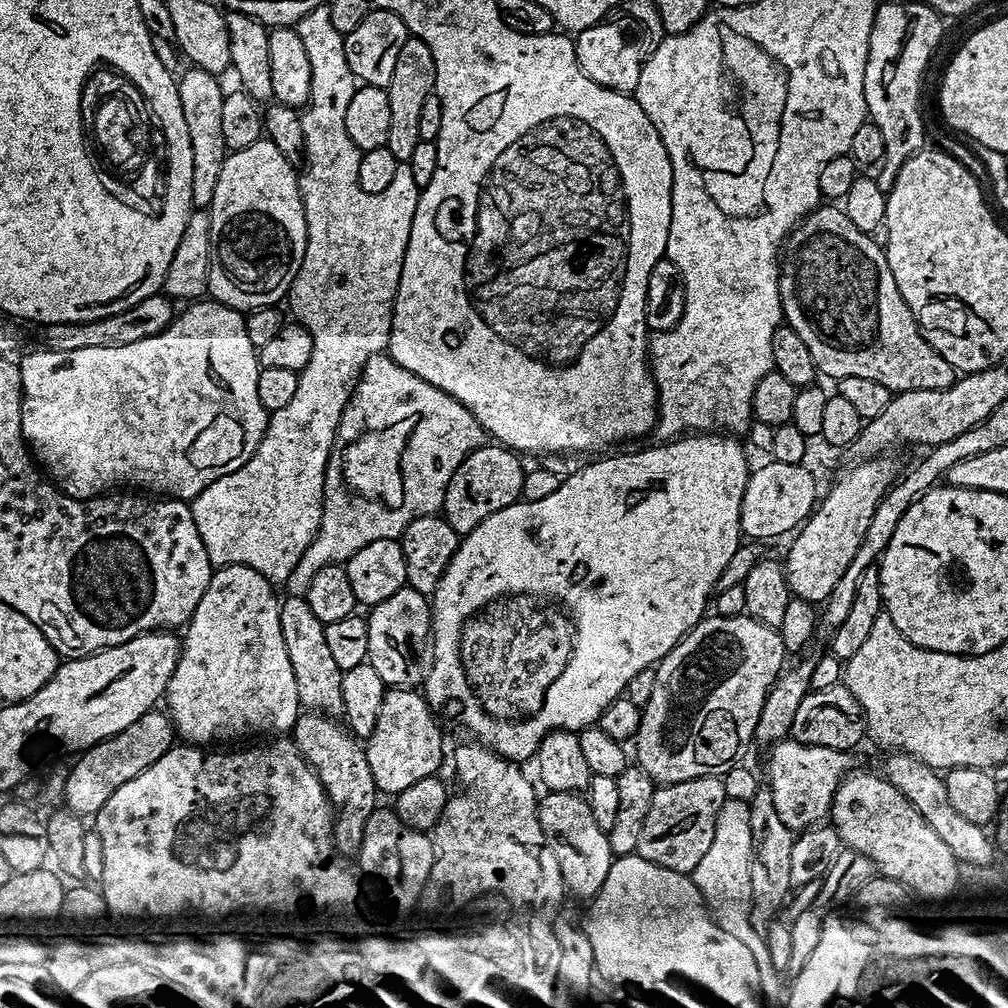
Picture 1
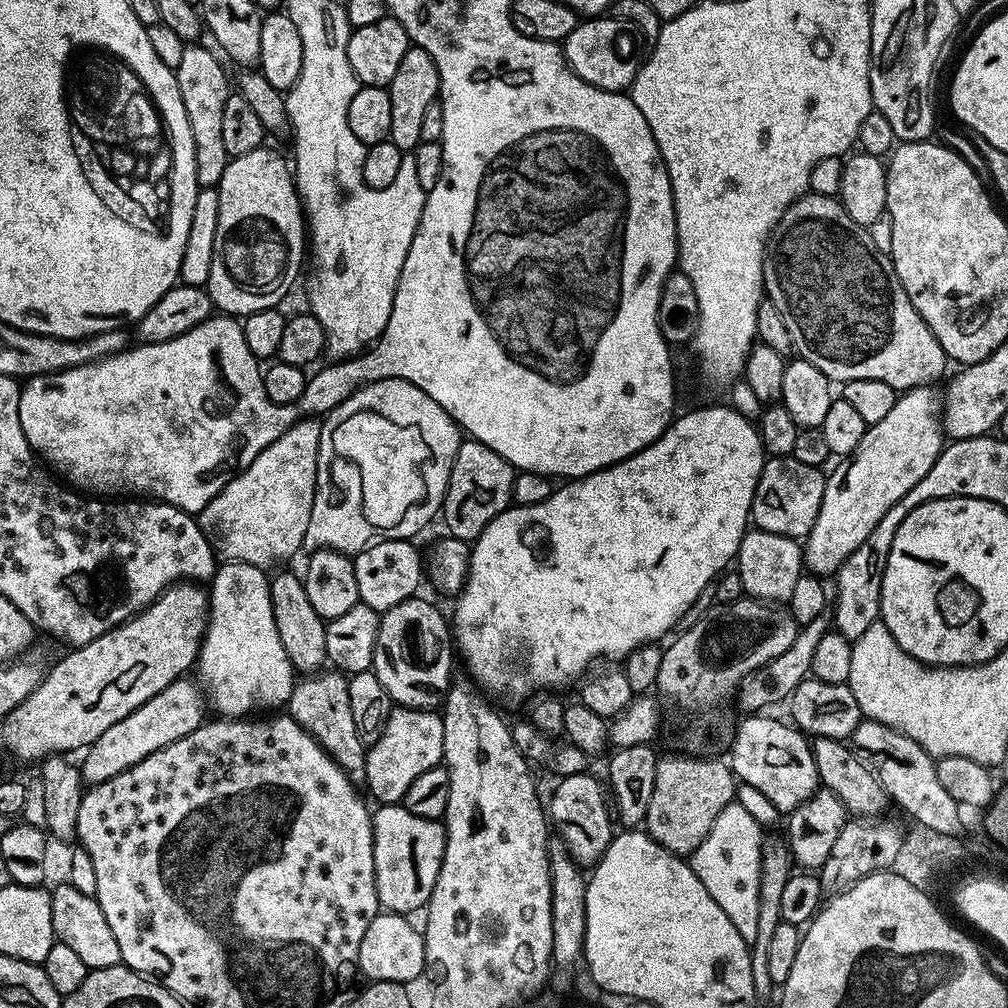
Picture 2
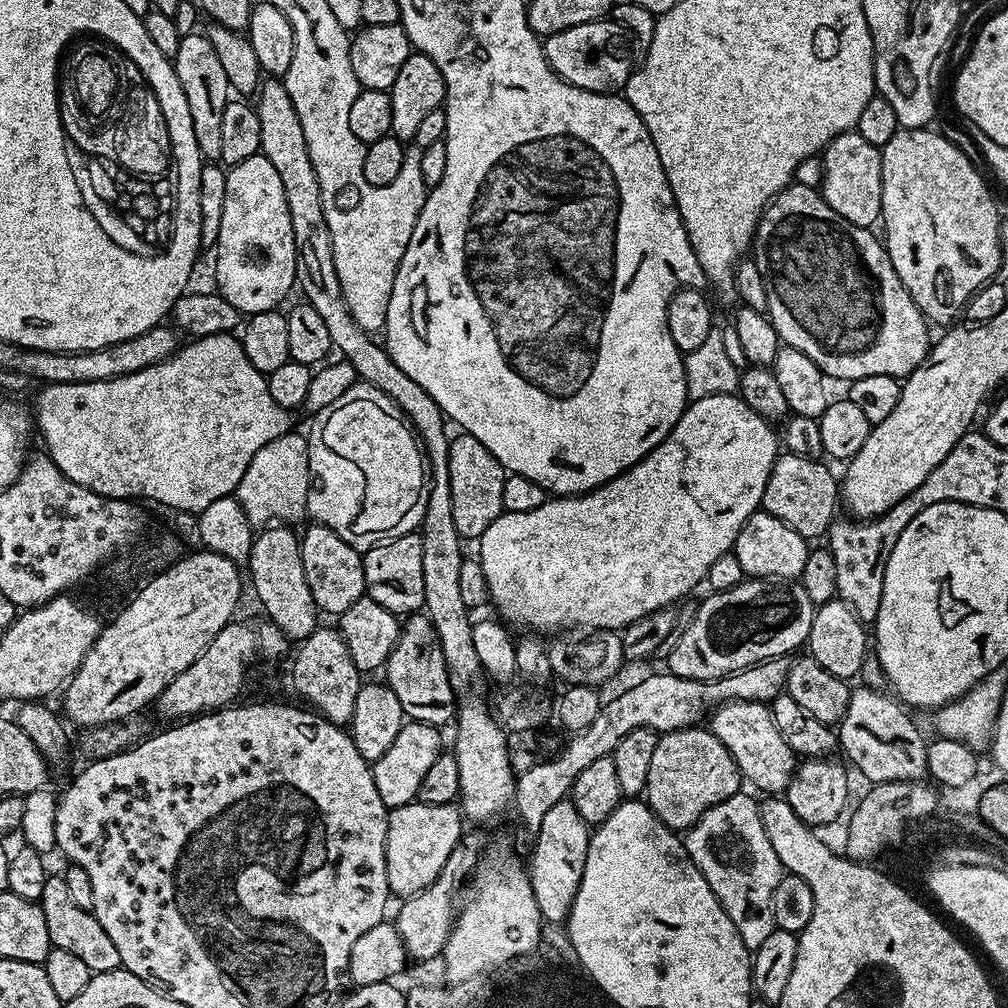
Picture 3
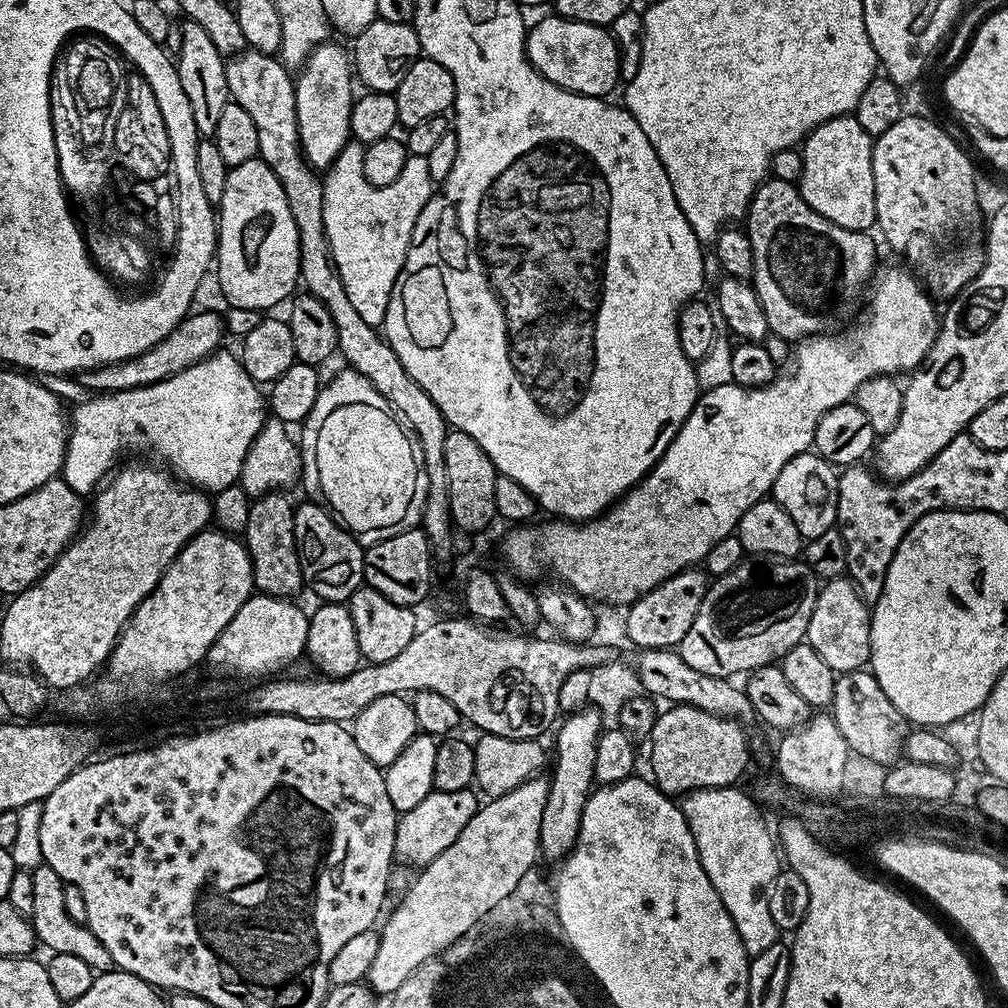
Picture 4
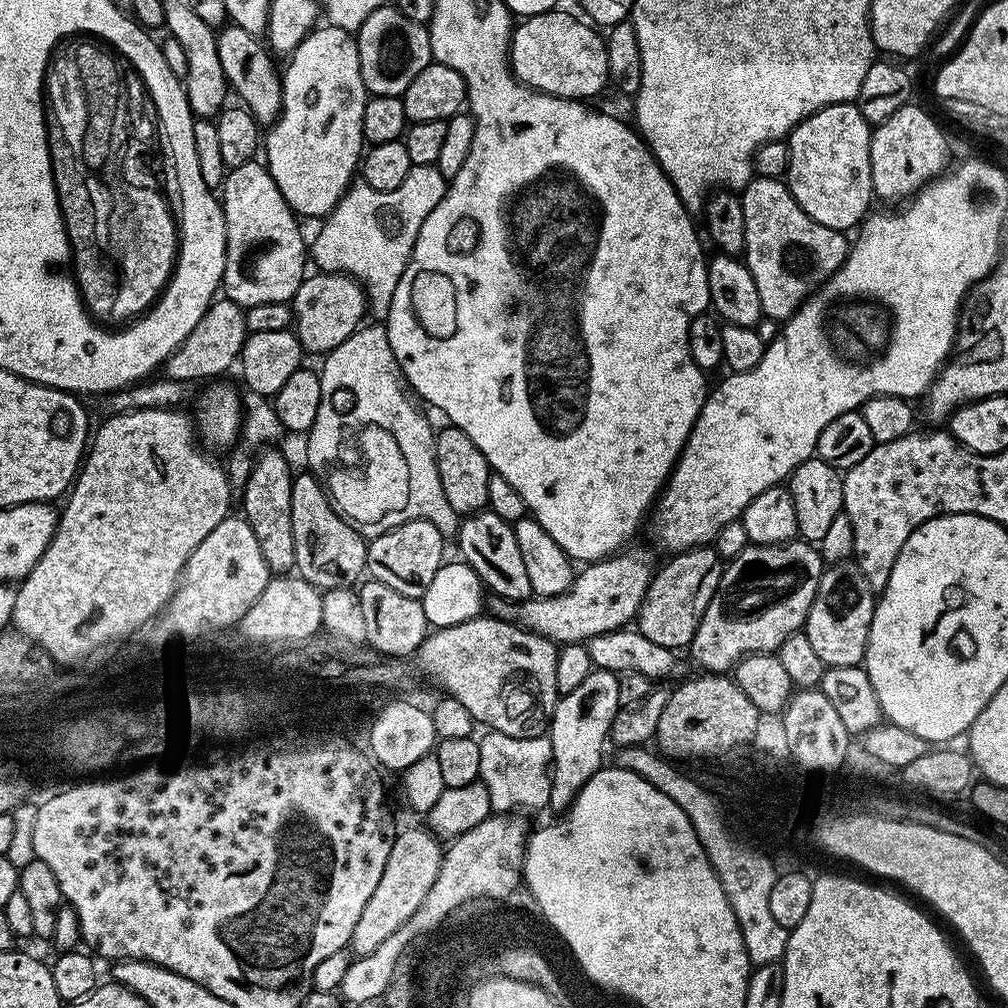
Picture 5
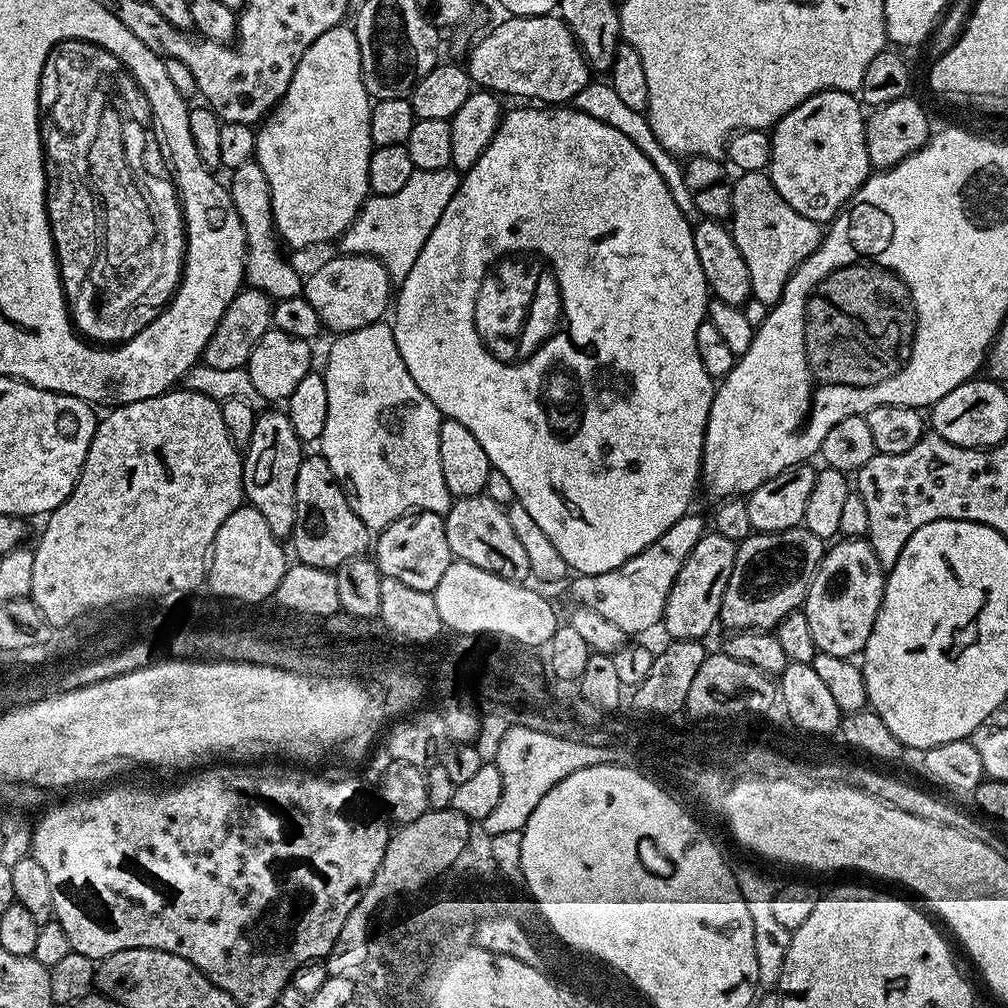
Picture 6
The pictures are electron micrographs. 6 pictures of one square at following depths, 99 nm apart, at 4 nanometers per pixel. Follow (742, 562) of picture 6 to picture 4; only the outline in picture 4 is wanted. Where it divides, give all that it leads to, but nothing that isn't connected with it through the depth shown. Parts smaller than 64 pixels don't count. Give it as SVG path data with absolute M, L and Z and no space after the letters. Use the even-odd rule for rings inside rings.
M752 558L740 564L733 572L717 576L708 585L698 618L694 626L686 630L686 638L678 645L680 657L694 670L711 676L735 677L735 672L747 674L756 668L766 668L784 659L794 646L805 643L810 626L810 614L814 614L814 602L818 591L818 577L803 559Z

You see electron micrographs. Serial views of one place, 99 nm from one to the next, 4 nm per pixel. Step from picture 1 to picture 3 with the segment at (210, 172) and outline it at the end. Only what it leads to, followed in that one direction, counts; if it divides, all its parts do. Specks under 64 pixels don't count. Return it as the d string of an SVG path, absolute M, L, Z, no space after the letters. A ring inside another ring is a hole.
M196 30L188 35L181 35L174 63L178 82L182 82L182 90L186 94L186 102L190 102L198 150L205 161L219 161L222 154L222 110L226 110L230 99L226 70L222 70L222 62L218 62L218 54L214 54L214 46L210 46L207 35L200 33L199 36L199 31Z

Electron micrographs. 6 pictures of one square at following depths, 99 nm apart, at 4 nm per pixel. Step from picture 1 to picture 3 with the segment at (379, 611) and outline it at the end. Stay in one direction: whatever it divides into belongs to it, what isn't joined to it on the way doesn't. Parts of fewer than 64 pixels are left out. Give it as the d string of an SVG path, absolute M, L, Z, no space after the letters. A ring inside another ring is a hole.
M422 612L409 615L401 625L398 642L384 667L385 683L394 690L407 719L445 727L455 719L458 697L450 686L444 652L432 620Z

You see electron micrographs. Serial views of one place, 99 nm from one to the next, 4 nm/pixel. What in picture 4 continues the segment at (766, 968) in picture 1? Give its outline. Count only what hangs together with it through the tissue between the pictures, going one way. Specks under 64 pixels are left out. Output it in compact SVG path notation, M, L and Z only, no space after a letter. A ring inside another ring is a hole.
M740 786L700 788L683 797L682 807L690 834L694 834L702 870L706 870L706 878L718 890L718 898L722 898L722 906L726 906L742 938L742 946L749 957L762 954L762 950L777 944L782 936L770 916L768 901L769 888L782 869L782 856L773 833L772 836L768 833L760 817L761 809Z

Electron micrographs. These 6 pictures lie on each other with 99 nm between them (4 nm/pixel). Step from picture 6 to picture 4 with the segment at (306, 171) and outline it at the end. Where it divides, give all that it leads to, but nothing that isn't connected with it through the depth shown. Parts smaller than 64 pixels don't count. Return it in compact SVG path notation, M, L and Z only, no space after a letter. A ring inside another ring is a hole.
M340 44L333 46L333 54L340 60L344 60L348 56L348 60L324 60L324 51L323 47L318 47L312 51L294 80L296 105L298 106L300 149L304 151L304 159L317 170L326 170L333 164L341 150L350 143L352 136L352 128L349 124L347 122L342 123L340 96L336 91L343 84L348 84L354 80L354 64L349 59L349 49L347 52Z

